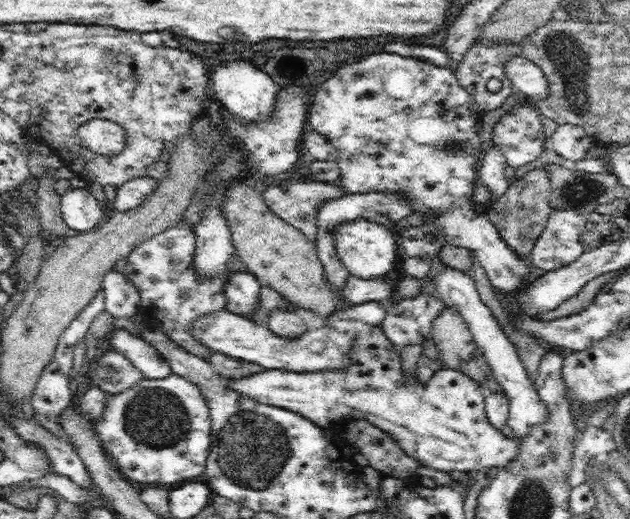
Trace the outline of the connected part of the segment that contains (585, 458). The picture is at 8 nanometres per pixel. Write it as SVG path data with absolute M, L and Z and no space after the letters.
M588 423L575 443L575 450L571 457L571 470L567 477L569 487L573 488L586 482L584 469L588 467L589 461L596 457L605 457L614 448L613 433Z

